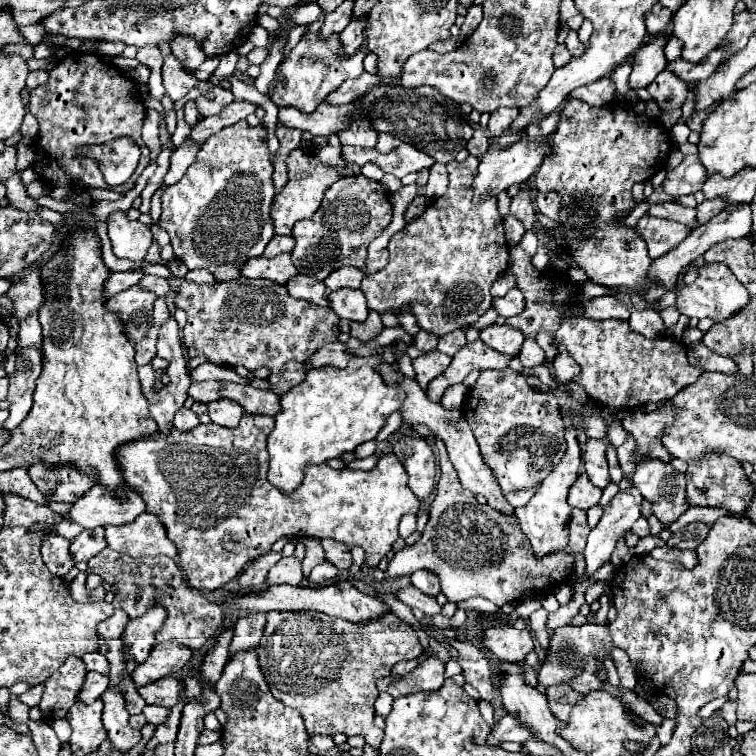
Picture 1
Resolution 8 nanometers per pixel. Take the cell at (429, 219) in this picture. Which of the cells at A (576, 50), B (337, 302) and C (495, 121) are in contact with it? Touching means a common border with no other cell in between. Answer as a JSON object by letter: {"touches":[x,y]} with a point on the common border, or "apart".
{"A":"apart","B":{"touches":[367,306]},"C":"apart"}

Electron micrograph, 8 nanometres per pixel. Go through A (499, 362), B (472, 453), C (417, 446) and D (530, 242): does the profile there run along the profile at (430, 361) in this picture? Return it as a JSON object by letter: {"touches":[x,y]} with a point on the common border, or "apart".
{"A":{"touches":[440,374]},"B":{"touches":[419,385]},"C":"apart","D":"apart"}

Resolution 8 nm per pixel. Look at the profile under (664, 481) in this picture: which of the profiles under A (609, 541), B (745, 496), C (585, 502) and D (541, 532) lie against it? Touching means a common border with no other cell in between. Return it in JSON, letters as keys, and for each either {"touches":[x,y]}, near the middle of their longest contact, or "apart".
{"A":{"touches":[638,491]},"B":{"touches":[684,489]},"C":"apart","D":"apart"}

